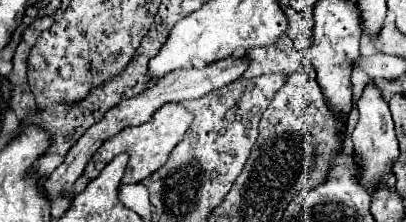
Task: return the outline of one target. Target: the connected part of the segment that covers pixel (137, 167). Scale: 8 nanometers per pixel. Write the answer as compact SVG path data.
M168 102L164 104L162 108L156 110L156 114L146 122L146 124L140 124L140 126L128 126L126 130L122 130L120 134L116 134L114 138L108 138L100 150L92 156L90 164L86 166L86 176L88 178L96 178L100 174L100 170L112 162L114 156L122 154L122 152L128 152L130 154L130 162L128 162L128 168L126 168L126 174L124 174L124 184L128 182L140 182L144 180L146 176L150 176L152 172L156 172L162 164L166 164L166 160L170 158L170 152L174 150L174 146L178 142L182 142L184 134L188 132L190 124L194 120L194 114L184 108L180 102Z

